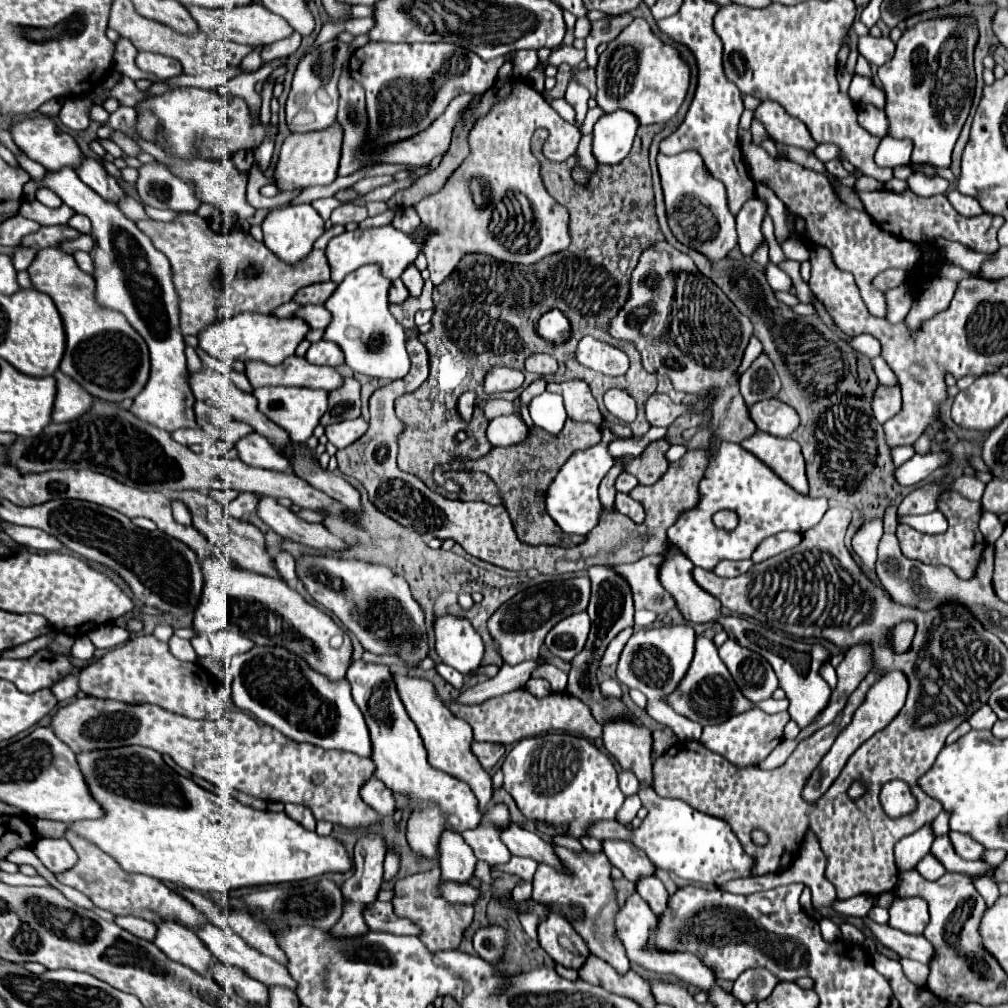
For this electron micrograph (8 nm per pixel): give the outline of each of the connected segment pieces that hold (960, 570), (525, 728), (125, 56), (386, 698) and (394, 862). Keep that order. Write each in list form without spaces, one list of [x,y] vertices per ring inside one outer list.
[[[946,494],[940,498],[938,502],[938,510],[948,518],[948,530],[944,534],[922,534],[906,524],[898,524],[896,536],[898,536],[900,549],[906,556],[920,556],[920,560],[924,564],[946,564],[954,570],[954,574],[962,580],[968,580],[974,576],[974,568],[976,568],[976,560],[984,548],[984,536],[978,530],[978,520],[982,514],[980,502],[972,502],[966,500],[958,494]]]
[[[526,688],[512,690],[508,694],[488,698],[478,706],[448,706],[450,712],[462,720],[466,720],[474,730],[476,742],[498,742],[498,744],[512,744],[528,736],[538,736],[546,732],[570,732],[570,734],[582,734],[586,738],[598,738],[602,736],[602,726],[594,720],[590,708],[582,704],[582,700],[564,694],[554,692],[548,698],[534,698]]]
[[[120,38],[120,40],[116,42],[114,68],[116,68],[118,72],[122,72],[122,74],[130,76],[132,80],[140,80],[140,78],[148,78],[148,80],[150,80],[150,76],[142,74],[142,72],[136,68],[136,64],[134,64],[134,56],[136,56],[136,52],[138,52],[138,50],[132,46],[132,42],[130,42],[130,40]]]
[[[356,660],[346,674],[352,696],[364,714],[364,720],[372,738],[372,760],[376,764],[376,778],[380,778],[392,792],[408,794],[414,802],[414,812],[408,820],[408,844],[414,852],[424,858],[438,854],[438,838],[446,828],[446,816],[458,818],[458,832],[466,828],[476,828],[482,812],[478,812],[478,802],[472,790],[462,782],[444,772],[434,770],[426,760],[426,750],[414,722],[408,718],[402,700],[398,700],[398,690],[394,688],[394,674],[386,664],[374,664]]]
[[[390,850],[388,856],[386,856],[386,860],[384,860],[384,878],[390,880],[396,872],[398,872],[398,856]]]

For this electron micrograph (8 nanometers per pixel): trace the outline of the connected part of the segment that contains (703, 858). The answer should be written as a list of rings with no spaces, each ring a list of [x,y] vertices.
[[[640,782],[638,792],[642,806],[648,810],[648,816],[642,820],[638,828],[628,828],[620,822],[604,820],[590,826],[588,834],[598,840],[626,840],[638,846],[648,854],[648,858],[662,870],[674,872],[676,876],[700,884],[722,886],[730,880],[750,878],[754,874],[754,858],[748,856],[728,822],[722,818],[708,816],[704,812],[694,810],[682,800],[674,798],[660,798],[648,784]]]

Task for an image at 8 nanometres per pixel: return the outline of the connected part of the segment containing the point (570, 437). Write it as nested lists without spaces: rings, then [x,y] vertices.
[[[566,420],[564,430],[558,436],[552,436],[540,428],[530,430],[528,438],[522,444],[506,446],[506,448],[492,448],[488,456],[474,462],[476,470],[486,472],[498,486],[500,496],[504,500],[504,506],[512,518],[514,530],[518,538],[526,544],[556,544],[556,546],[578,546],[586,536],[570,536],[554,524],[554,520],[546,514],[544,500],[546,500],[546,488],[552,484],[554,476],[558,474],[558,468],[580,448],[590,448],[590,444],[600,442],[600,430],[592,424],[580,424]]]

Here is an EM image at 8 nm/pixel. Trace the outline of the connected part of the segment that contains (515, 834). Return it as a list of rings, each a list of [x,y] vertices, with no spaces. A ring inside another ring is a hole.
[[[512,824],[502,832],[501,838],[512,855],[532,858],[538,864],[548,864],[550,868],[556,868],[558,872],[564,874],[564,864],[560,864],[554,846],[542,840],[538,834],[520,828],[518,824]]]

